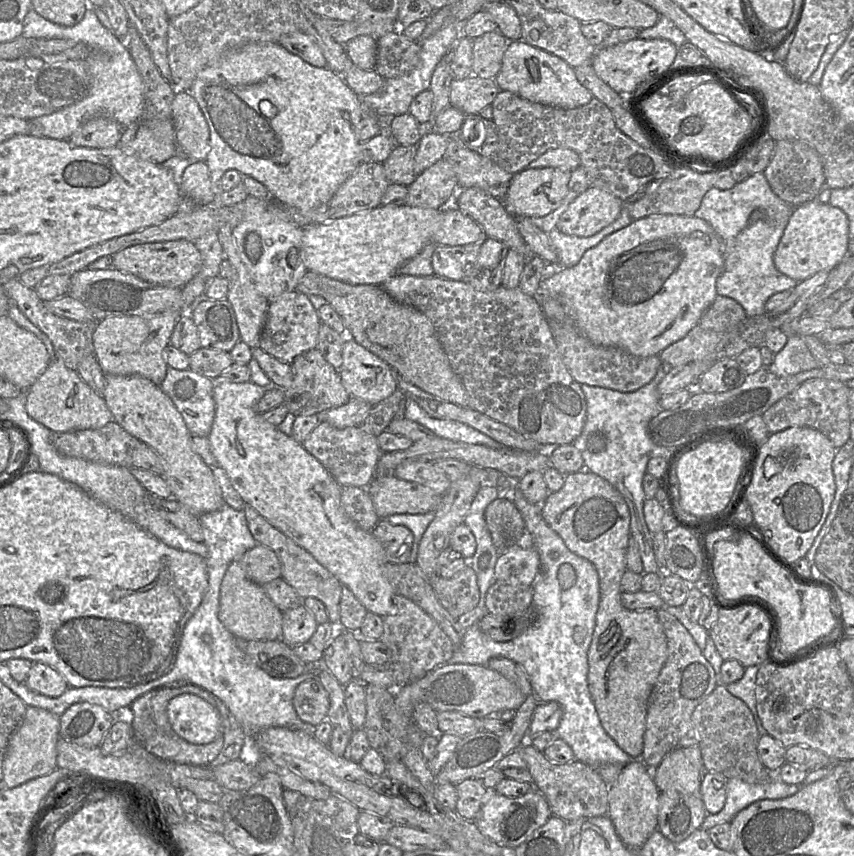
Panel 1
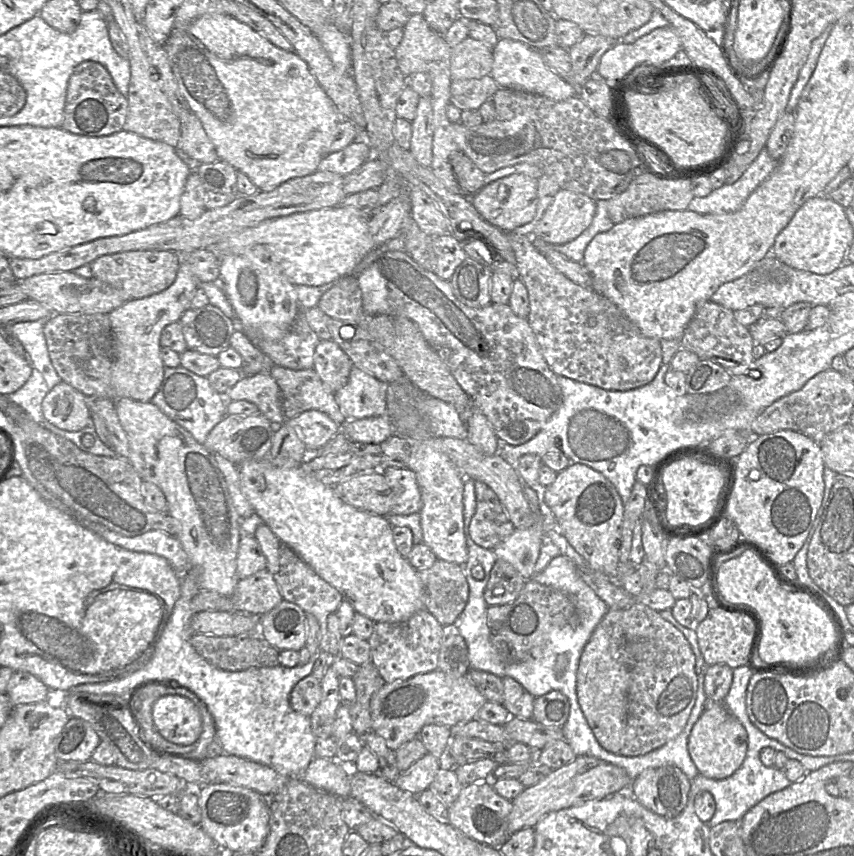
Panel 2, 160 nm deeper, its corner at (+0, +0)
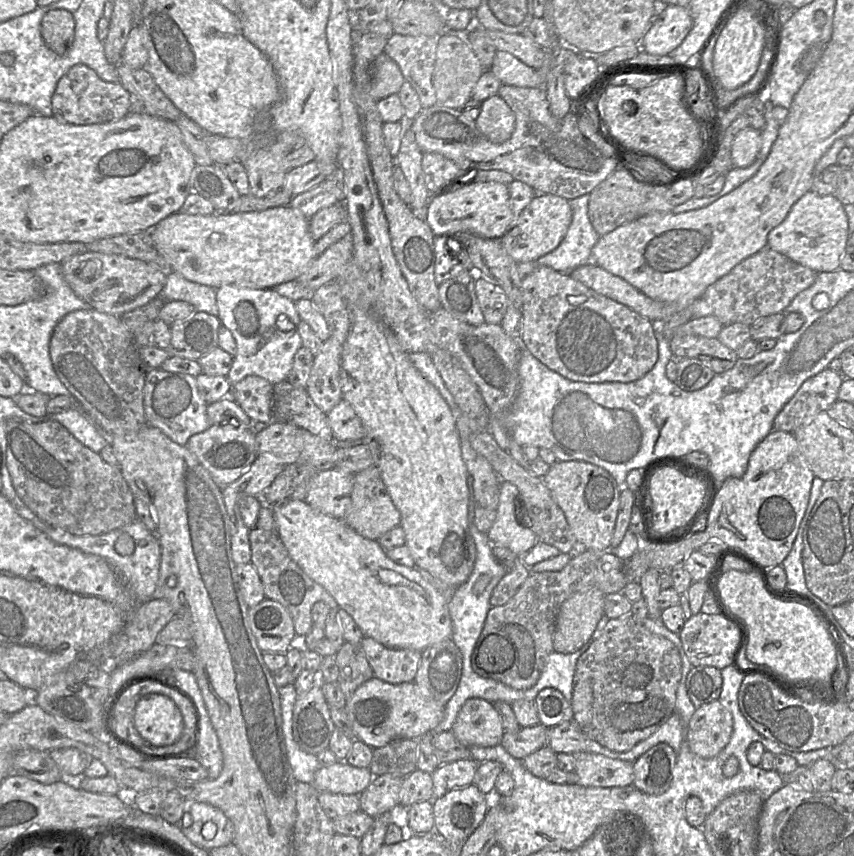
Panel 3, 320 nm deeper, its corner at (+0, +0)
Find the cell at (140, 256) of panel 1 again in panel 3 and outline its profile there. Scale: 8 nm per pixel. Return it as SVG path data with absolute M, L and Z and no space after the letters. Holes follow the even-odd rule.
M101 252L79 253L65 259L60 265L65 281L79 298L99 312L118 317L159 296L167 278L165 269L141 260Z

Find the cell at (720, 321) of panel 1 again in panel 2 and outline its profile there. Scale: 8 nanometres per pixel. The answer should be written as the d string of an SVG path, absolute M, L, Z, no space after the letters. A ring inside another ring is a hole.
M713 301L702 302L696 309L694 316L684 330L680 339L680 347L694 352L700 360L711 360L723 366L732 376L748 375L749 365L754 361L754 341L748 327L740 324L731 309L725 308Z

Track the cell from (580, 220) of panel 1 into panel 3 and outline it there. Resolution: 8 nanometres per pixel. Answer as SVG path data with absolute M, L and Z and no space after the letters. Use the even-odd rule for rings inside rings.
M536 193L536 196L517 217L513 227L500 238L500 241L517 264L534 261L559 246L571 221L572 209L569 200L553 194Z

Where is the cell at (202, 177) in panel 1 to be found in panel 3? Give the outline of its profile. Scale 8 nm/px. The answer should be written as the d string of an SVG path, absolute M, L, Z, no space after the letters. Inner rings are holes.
M291 206L271 207L244 213L215 213L210 216L175 213L160 221L148 232L156 250L168 267L185 279L217 290L224 285L241 288L269 289L283 282L294 281L318 256L309 231L309 219Z

